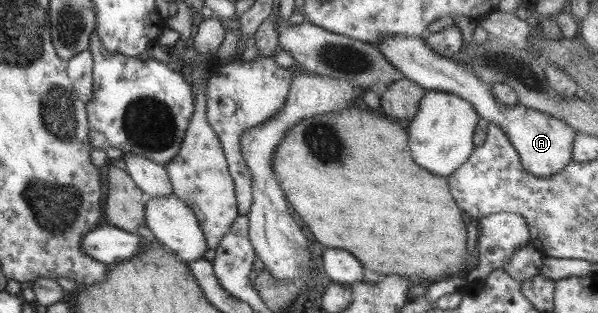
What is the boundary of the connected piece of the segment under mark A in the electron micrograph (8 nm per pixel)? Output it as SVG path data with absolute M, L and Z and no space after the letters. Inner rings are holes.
M401 35L380 37L377 49L404 78L419 87L425 90L444 91L468 101L479 118L485 120L488 125L493 124L501 129L518 154L523 169L533 177L547 179L559 173L571 161L571 144L576 132L572 131L568 124L519 103L503 105L492 94L490 83L484 82L466 67L460 66L455 59L441 57L429 49L423 37Z

